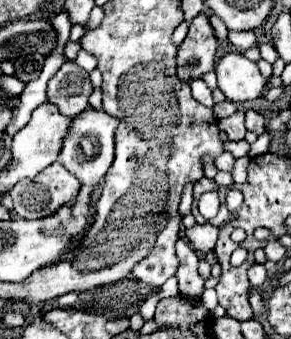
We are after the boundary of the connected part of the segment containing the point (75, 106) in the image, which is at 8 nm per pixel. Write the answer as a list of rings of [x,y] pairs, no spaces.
[[[67,61],[61,69],[49,79],[47,97],[51,103],[59,107],[67,117],[75,117],[85,111],[89,105],[89,95],[93,91],[89,73],[81,69],[77,63]]]

